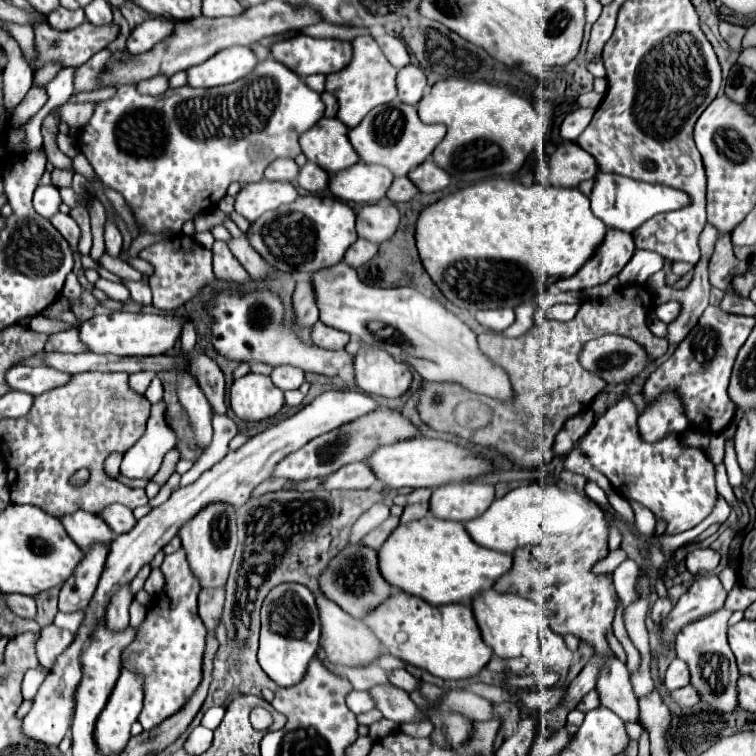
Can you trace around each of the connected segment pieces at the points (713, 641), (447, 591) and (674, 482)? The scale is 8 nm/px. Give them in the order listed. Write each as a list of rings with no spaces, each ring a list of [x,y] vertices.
[[[724,608],[718,612],[712,612],[710,616],[700,618],[688,624],[686,628],[682,628],[682,632],[676,638],[676,654],[690,668],[690,686],[696,688],[704,704],[712,706],[714,710],[722,714],[732,714],[738,708],[738,684],[736,682],[740,678],[740,672],[736,668],[736,658],[726,640],[726,630],[728,630],[726,622],[730,616],[732,612]]]
[[[424,516],[412,524],[400,524],[384,542],[380,552],[380,572],[394,586],[428,604],[470,604],[478,594],[492,590],[494,582],[512,568],[512,556],[478,546],[460,522]]]
[[[630,398],[612,406],[588,434],[580,440],[578,450],[588,462],[602,472],[610,484],[626,498],[640,502],[656,518],[666,522],[666,534],[684,532],[702,522],[714,508],[714,464],[704,450],[686,446],[678,432],[668,432],[656,442],[646,442],[638,430],[638,410]]]

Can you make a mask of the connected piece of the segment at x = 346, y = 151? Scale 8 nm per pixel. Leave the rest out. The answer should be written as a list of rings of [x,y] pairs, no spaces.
[[[320,118],[300,136],[300,146],[306,158],[328,174],[346,170],[360,160],[348,140],[348,128],[338,118]]]

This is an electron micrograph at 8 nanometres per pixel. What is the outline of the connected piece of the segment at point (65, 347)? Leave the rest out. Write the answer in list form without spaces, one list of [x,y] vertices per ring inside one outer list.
[[[64,330],[64,332],[54,332],[48,336],[46,342],[46,352],[84,352],[78,342],[78,330]]]

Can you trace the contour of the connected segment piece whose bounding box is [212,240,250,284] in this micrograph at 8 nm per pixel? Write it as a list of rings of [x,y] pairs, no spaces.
[[[214,242],[212,246],[214,254],[214,274],[218,280],[226,280],[228,284],[244,284],[248,282],[248,272],[244,272],[242,264],[228,252],[226,242]]]

